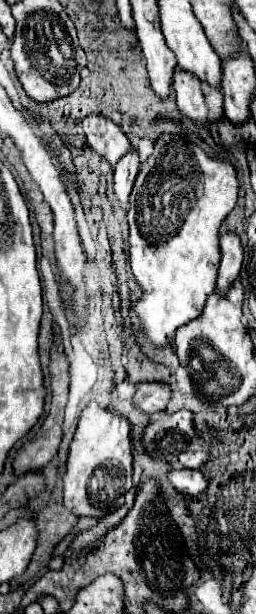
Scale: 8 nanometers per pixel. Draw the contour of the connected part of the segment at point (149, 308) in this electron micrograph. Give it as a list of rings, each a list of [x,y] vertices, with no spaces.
[[[162,134],[154,142],[154,152],[142,168],[138,150],[124,154],[114,166],[118,200],[128,206],[130,196],[130,264],[144,290],[136,312],[148,340],[158,348],[172,344],[176,328],[198,318],[206,298],[214,292],[220,264],[218,230],[236,206],[238,190],[236,168],[230,162],[214,160],[194,142],[170,134]]]

